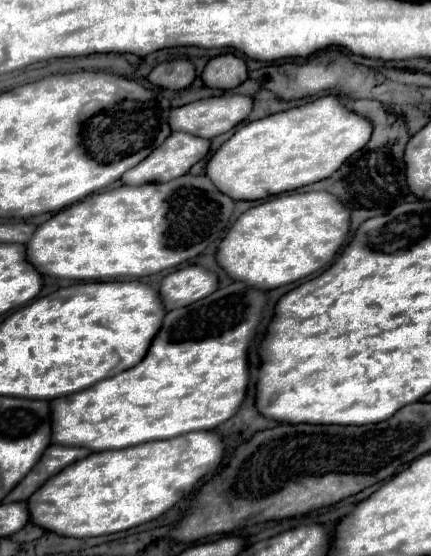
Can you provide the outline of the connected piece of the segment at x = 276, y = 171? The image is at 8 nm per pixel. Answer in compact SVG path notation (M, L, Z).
M336 96L244 124L208 160L204 174L232 200L264 200L332 176L348 156L364 148L372 124L346 110Z

